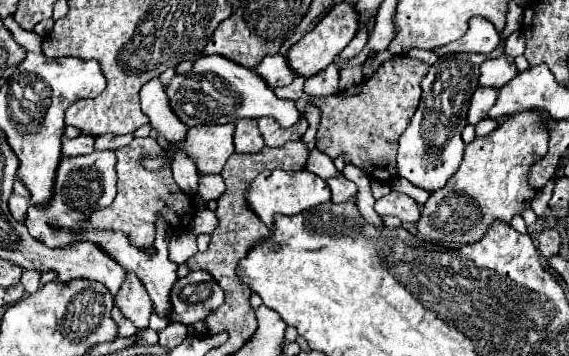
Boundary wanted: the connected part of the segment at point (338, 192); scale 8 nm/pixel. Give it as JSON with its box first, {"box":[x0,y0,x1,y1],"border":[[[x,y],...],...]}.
{"box":[327,176,357,204],"border":[[[337,176],[337,178],[329,178],[327,180],[329,188],[331,188],[331,200],[335,204],[341,204],[341,202],[347,202],[351,200],[357,194],[357,186],[347,180],[345,176]]]}

